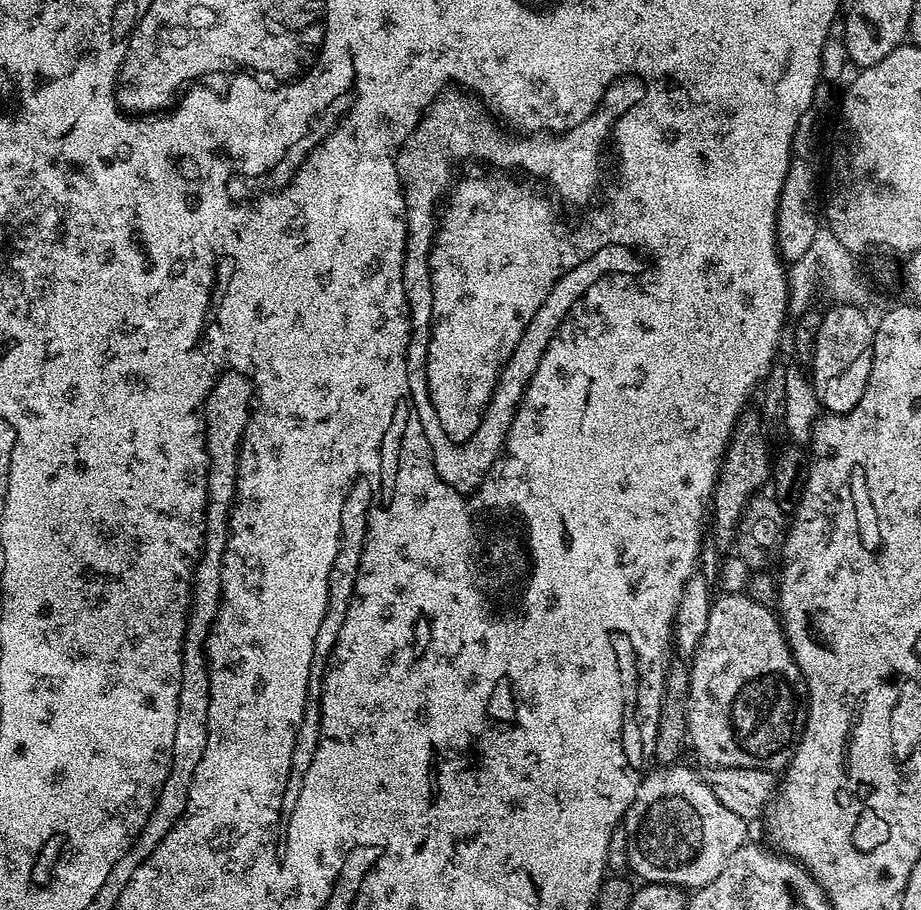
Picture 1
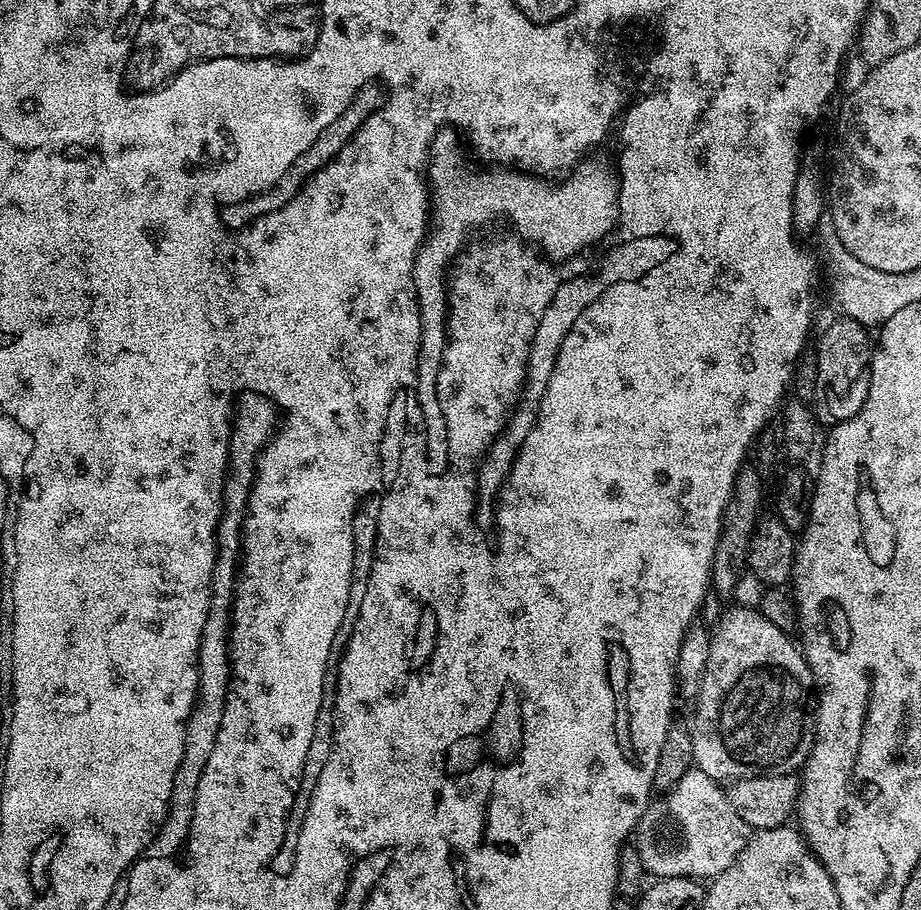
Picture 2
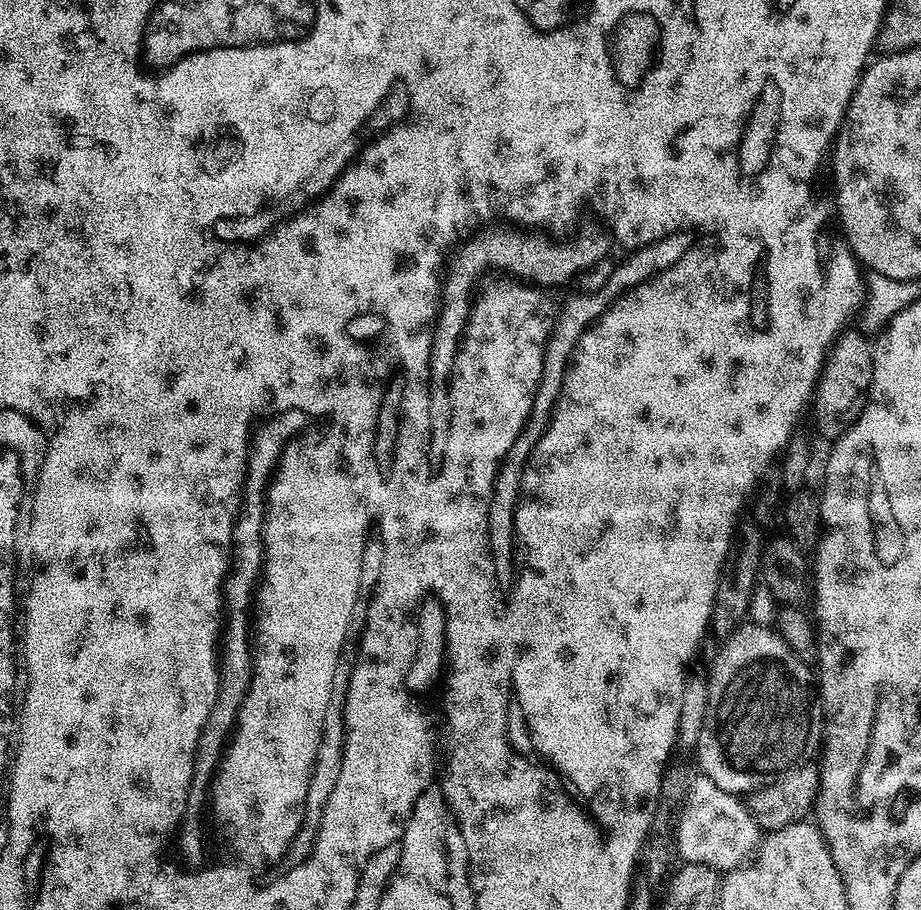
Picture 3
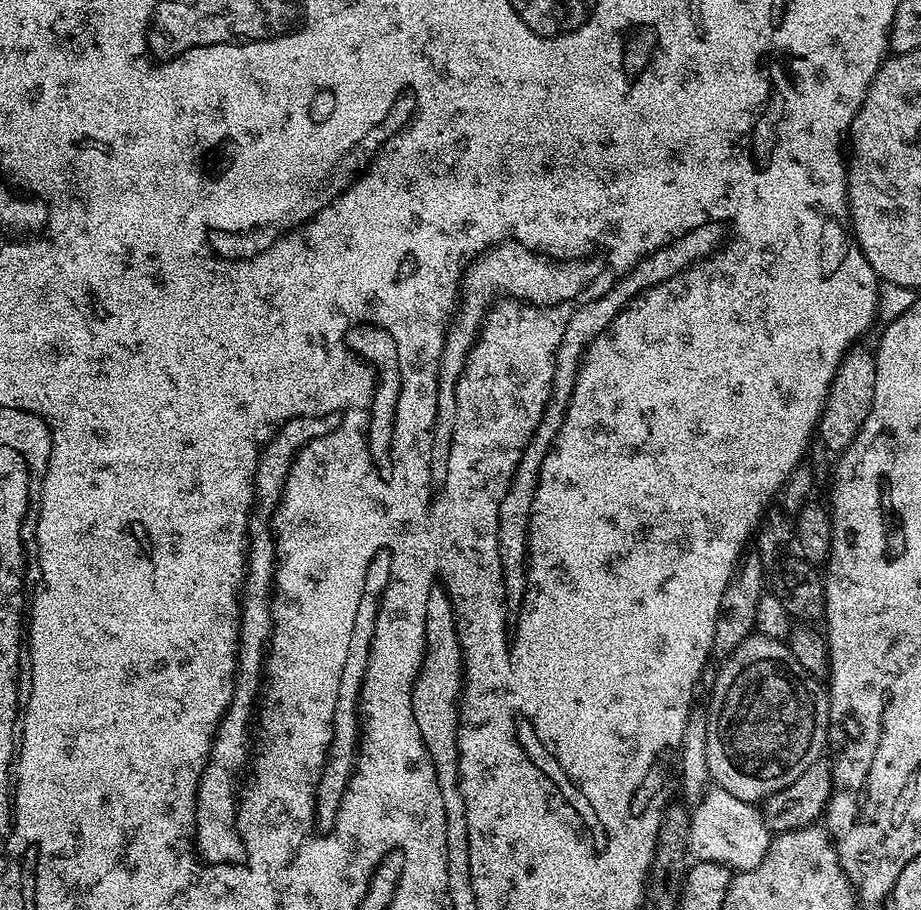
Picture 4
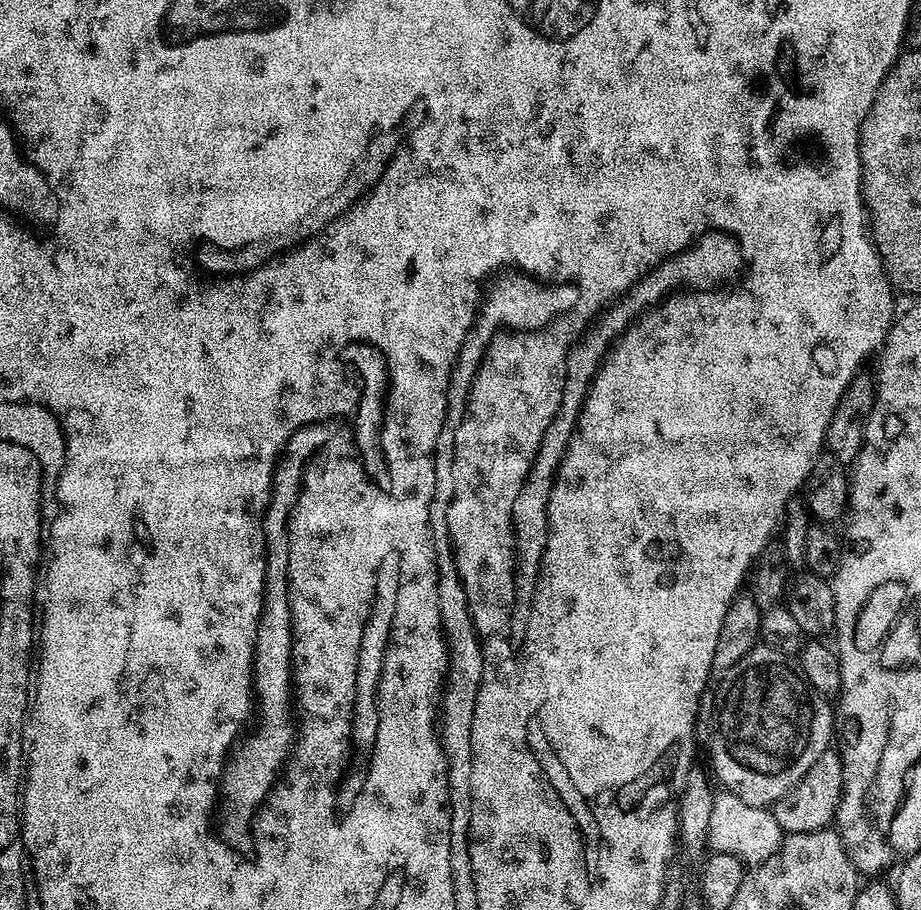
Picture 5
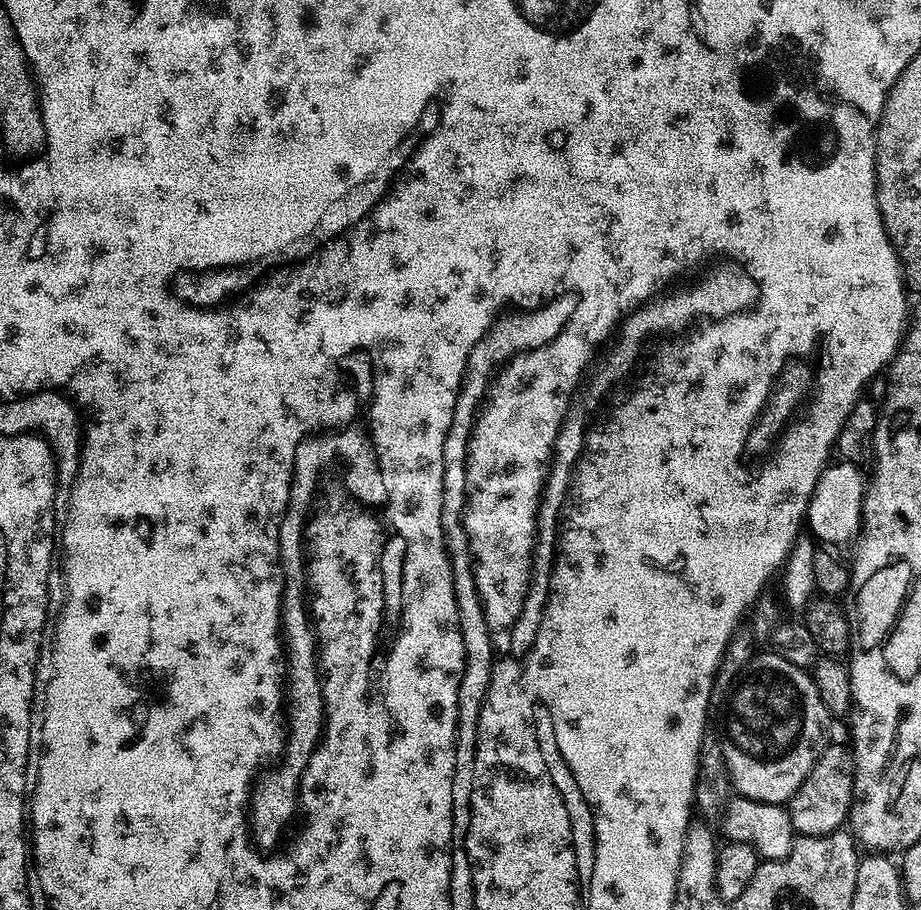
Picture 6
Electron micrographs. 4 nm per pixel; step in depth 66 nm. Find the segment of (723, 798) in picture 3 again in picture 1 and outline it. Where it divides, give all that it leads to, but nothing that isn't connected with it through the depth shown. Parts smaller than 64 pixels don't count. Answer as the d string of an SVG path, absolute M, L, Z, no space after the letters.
M684 762L671 766L660 766L657 772L649 771L641 779L634 794L634 802L622 821L622 831L626 836L628 866L633 876L641 876L641 881L649 884L677 884L685 890L705 888L730 862L730 854L738 850L749 839L749 821L738 818L731 810L726 810L710 790L705 779L699 776Z

